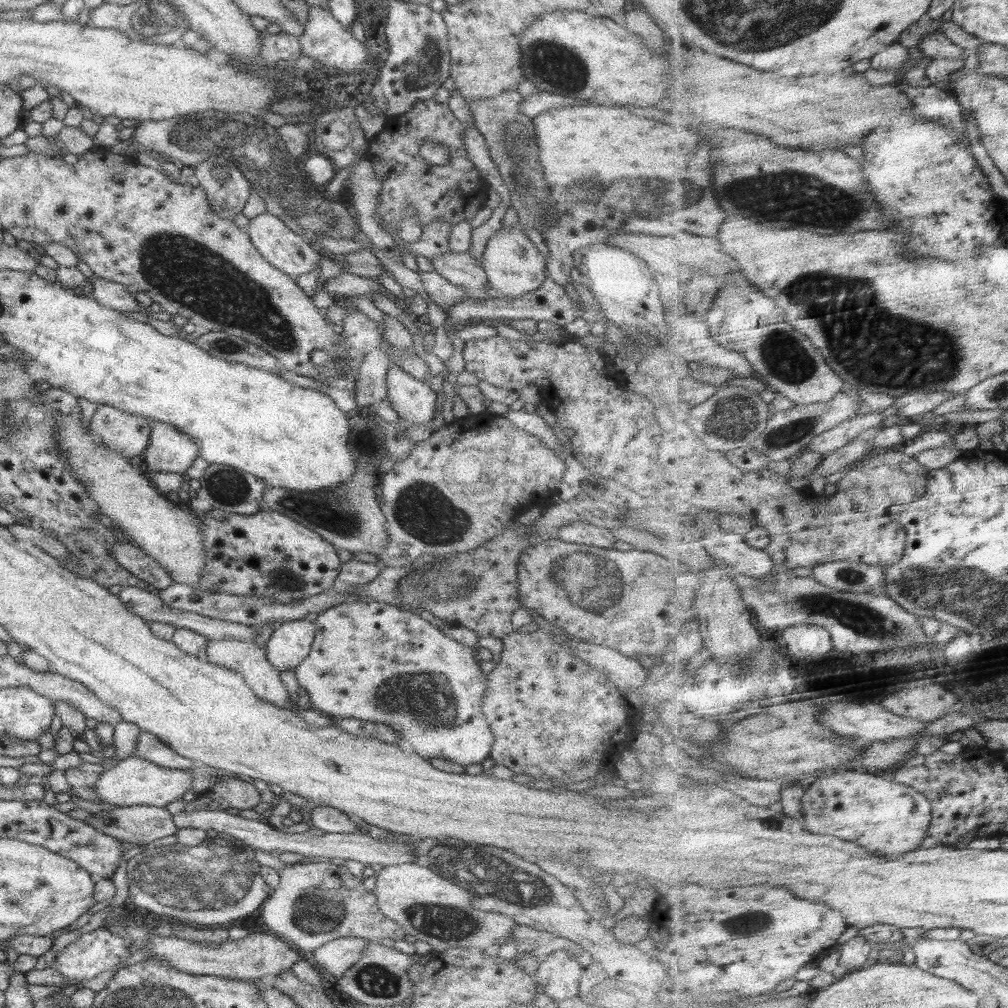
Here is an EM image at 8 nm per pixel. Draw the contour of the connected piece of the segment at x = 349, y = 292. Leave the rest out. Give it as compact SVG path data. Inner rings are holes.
M343 273L336 278L330 278L323 282L323 290L330 296L356 297L366 296L371 297L374 293L380 293L382 284L378 279L370 279L367 277L356 276L351 273Z

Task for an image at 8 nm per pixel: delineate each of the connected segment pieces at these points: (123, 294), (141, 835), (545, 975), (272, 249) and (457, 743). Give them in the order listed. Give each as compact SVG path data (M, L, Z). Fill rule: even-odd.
M94 276L88 283L89 295L96 299L101 306L112 308L118 312L148 313L148 308L140 307L134 295L130 295L126 288L119 283Z
M133 805L92 814L84 821L96 830L132 844L146 845L177 831L173 816L162 807Z
M558 949L540 960L534 976L542 986L542 992L559 1003L579 995L582 965L583 961L571 957L564 949Z
M264 212L258 214L255 218L250 219L246 226L246 232L250 237L250 242L260 252L260 255L274 268L278 268L280 272L290 276L290 278L297 279L303 274L316 270L322 258L321 254L312 250L310 243L290 230L281 218Z
M368 600L347 601L346 603L326 609L312 620L315 624L315 637L310 652L293 670L299 686L307 690L310 708L314 708L323 715L330 717L357 718L362 720L362 722L376 722L376 724L384 724L384 726L392 727L392 730L396 730L400 734L400 738L402 738L404 747L407 750L412 750L412 752L420 754L426 760L430 756L436 756L436 758L450 760L450 762L460 764L460 766L465 768L472 764L482 764L482 762L490 757L495 737L482 710L482 697L486 692L488 677L482 673L479 663L476 662L476 657L473 653L476 647L465 646L456 639L449 638L439 628L420 615L412 612L412 610L406 610L396 605L386 604L385 602Z

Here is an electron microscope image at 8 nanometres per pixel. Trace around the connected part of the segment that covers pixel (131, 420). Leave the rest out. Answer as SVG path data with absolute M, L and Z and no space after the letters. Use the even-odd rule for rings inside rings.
M107 404L97 405L90 428L99 440L125 457L142 457L151 433L148 418Z

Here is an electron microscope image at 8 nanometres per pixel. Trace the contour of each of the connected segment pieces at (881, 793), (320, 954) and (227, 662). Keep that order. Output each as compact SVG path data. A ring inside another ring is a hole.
M845 770L840 773L831 774L829 777L820 778L811 785L807 785L807 787L808 792L806 792L806 796L804 796L803 799L803 814L804 825L808 831L816 834L834 835L838 838L844 838L844 840L856 840L860 846L866 846L870 852L874 852L874 854L886 854L886 856L890 856L891 859L897 859L902 855L912 852L913 850L922 848L921 844L923 843L923 840L926 840L929 828L933 824L933 803L924 794L921 794L920 791L916 790L916 788L913 788L912 786L896 782L895 780L891 780L886 777L884 778L882 774Z
M344 937L330 940L309 955L309 960L324 971L327 979L333 980L342 976L351 966L356 964L367 946L366 939Z
M228 637L222 640L207 639L205 646L208 662L238 671L245 678L246 684L254 691L254 694L262 700L297 712L299 708L295 705L287 688L281 681L279 670L270 664L265 649L252 641L239 641Z

